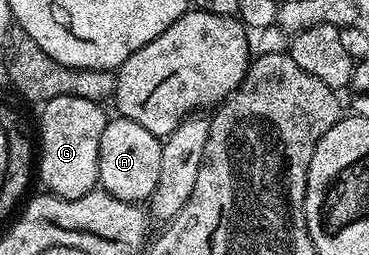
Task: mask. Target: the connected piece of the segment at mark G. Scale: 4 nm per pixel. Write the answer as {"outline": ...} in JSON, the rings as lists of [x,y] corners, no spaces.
{"outline":[[[54,97],[50,102],[43,104],[40,115],[40,143],[38,139],[38,179],[45,183],[47,190],[64,199],[77,199],[90,193],[97,186],[100,174],[98,173],[98,145],[102,141],[102,129],[108,124],[109,116],[104,115],[105,108],[94,101],[86,101],[86,97]]]}

